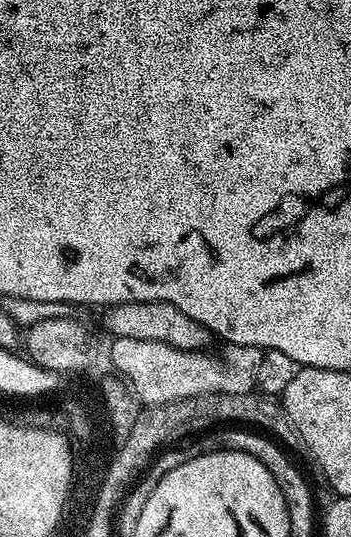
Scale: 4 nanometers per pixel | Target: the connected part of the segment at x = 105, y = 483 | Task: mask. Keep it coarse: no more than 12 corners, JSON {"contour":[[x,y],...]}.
{"contour":[[215,392],[150,407],[109,462],[101,504],[128,496],[161,440],[197,416],[298,437],[276,395]]}

